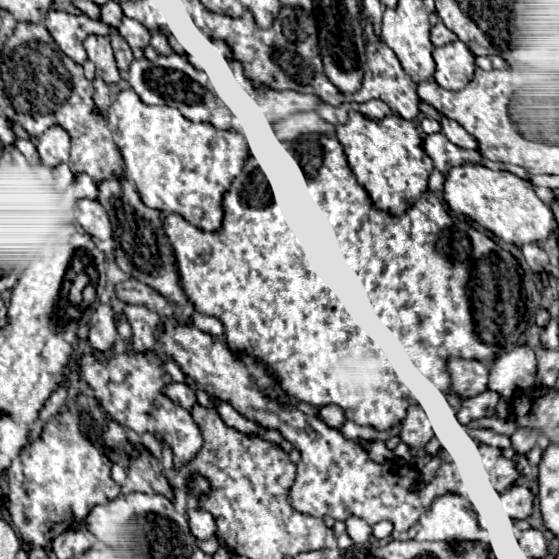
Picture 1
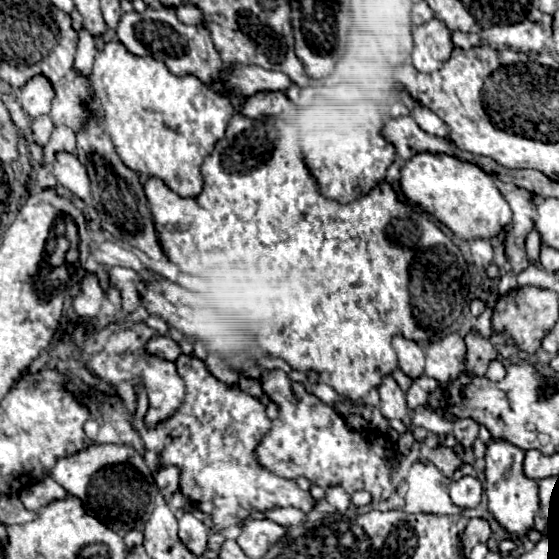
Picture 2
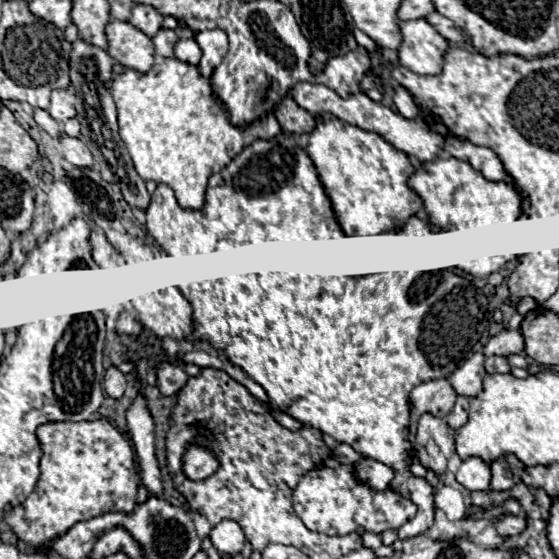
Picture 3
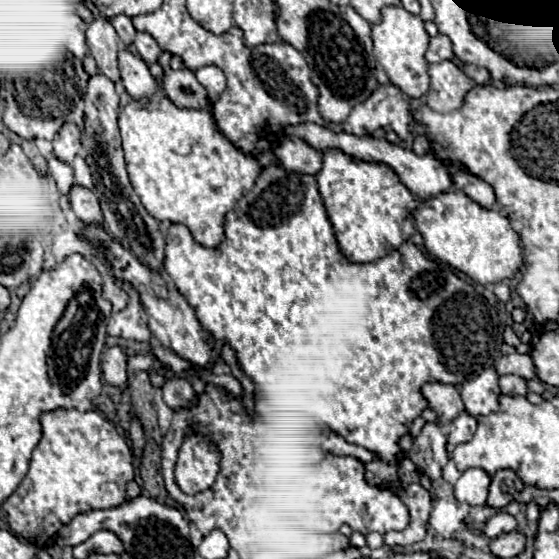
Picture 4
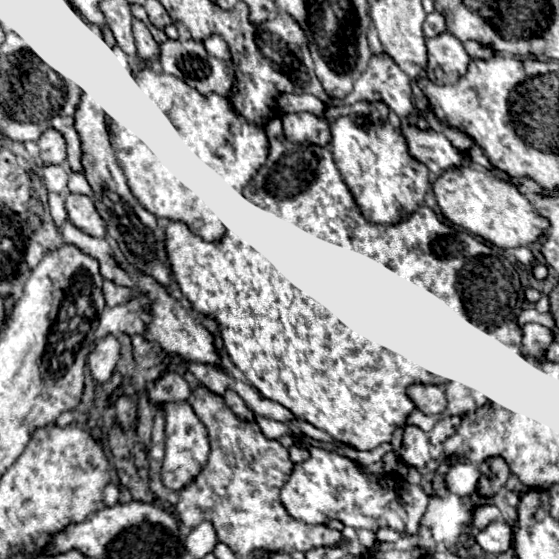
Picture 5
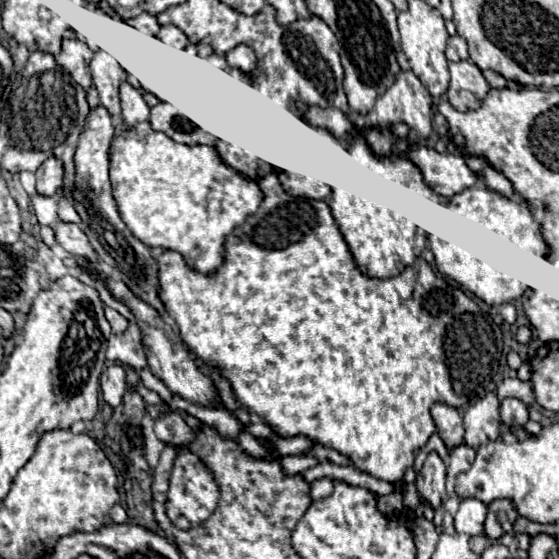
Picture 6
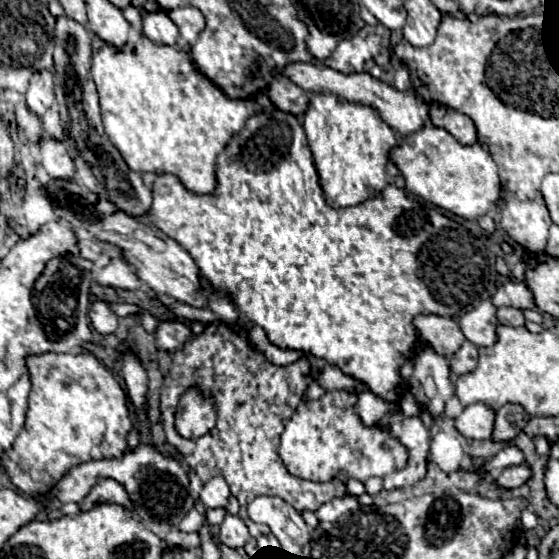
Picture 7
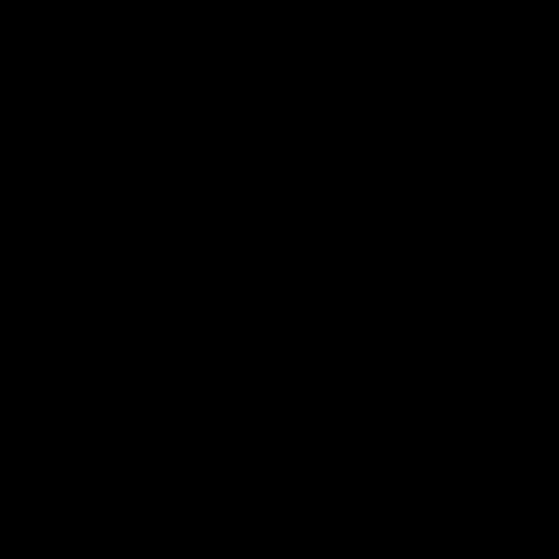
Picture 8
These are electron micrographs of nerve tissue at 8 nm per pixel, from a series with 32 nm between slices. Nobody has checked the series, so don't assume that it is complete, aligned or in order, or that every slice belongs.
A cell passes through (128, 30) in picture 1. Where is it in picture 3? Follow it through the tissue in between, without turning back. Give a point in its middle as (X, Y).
(146, 19)

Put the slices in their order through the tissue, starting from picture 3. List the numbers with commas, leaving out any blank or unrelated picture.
3, 7, 4, 6, 5, 2, 1

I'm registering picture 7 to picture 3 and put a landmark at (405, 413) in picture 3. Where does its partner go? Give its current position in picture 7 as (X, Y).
(403, 341)

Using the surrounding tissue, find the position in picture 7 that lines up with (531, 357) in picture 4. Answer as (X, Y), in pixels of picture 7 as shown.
(527, 288)

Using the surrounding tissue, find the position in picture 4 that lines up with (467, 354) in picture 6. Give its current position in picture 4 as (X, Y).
(463, 335)

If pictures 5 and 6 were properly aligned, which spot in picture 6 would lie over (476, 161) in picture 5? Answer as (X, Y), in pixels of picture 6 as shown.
(492, 183)

